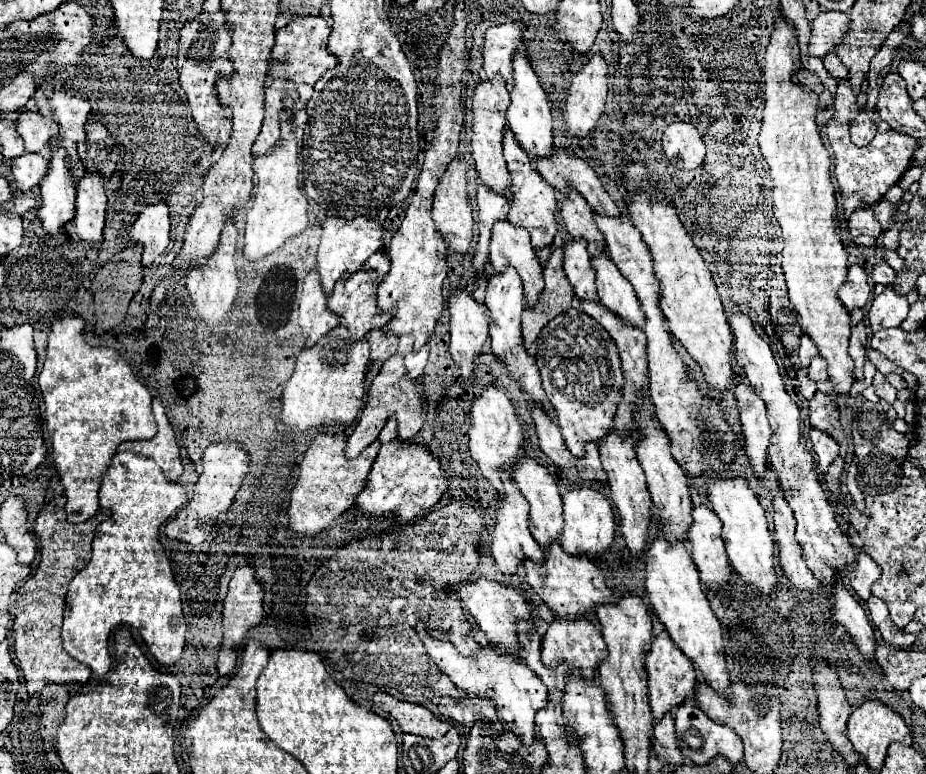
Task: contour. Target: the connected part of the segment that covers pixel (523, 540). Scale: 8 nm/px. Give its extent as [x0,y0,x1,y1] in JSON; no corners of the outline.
[491,479,543,575]

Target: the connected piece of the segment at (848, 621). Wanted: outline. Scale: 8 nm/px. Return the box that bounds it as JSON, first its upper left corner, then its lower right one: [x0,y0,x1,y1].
[833,577,875,661]

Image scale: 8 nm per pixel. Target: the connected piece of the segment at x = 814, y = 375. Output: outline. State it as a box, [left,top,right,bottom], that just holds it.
[809,355,827,383]

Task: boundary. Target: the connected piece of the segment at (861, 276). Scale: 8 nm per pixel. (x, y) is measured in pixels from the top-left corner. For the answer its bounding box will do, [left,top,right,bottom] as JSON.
[839,265,871,311]

